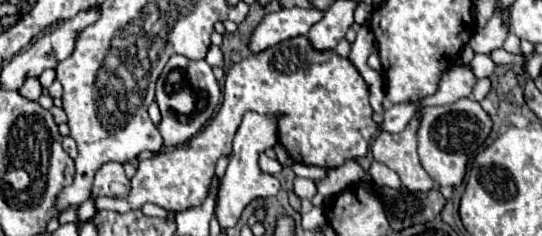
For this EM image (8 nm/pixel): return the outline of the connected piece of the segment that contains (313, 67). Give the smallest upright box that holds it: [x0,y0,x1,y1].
[95,36,377,212]

